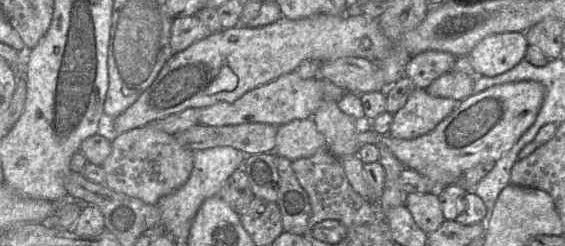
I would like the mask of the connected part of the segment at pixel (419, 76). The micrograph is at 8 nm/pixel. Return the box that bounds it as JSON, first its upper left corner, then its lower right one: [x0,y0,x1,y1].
[405,51,457,88]

